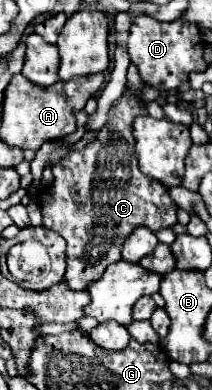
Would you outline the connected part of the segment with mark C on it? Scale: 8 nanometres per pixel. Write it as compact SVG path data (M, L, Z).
M131 63L127 92L111 106L107 124L97 132L91 144L57 162L53 166L53 184L39 192L43 226L67 240L65 280L71 290L87 290L91 282L103 276L111 262L121 260L121 246L135 228L145 226L149 230L161 230L177 224L177 204L171 200L169 188L143 174L135 156L133 120L135 116L147 114L147 106L141 98L143 86L137 66Z

